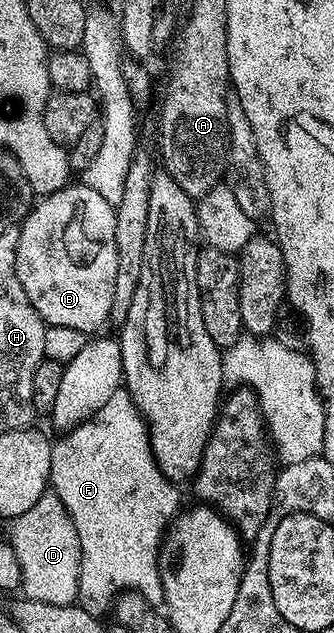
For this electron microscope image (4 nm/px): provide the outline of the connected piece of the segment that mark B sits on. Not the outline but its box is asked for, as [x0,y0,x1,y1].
[16,185,118,333]

